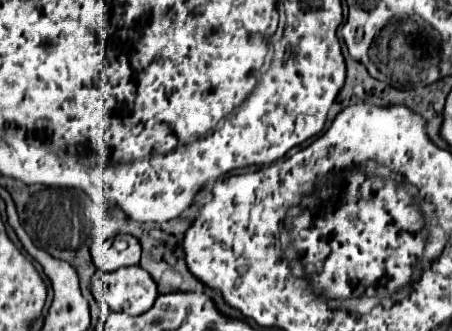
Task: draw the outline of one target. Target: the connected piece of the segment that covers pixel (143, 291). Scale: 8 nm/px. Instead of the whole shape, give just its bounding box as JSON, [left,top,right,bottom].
[90,265,158,315]

